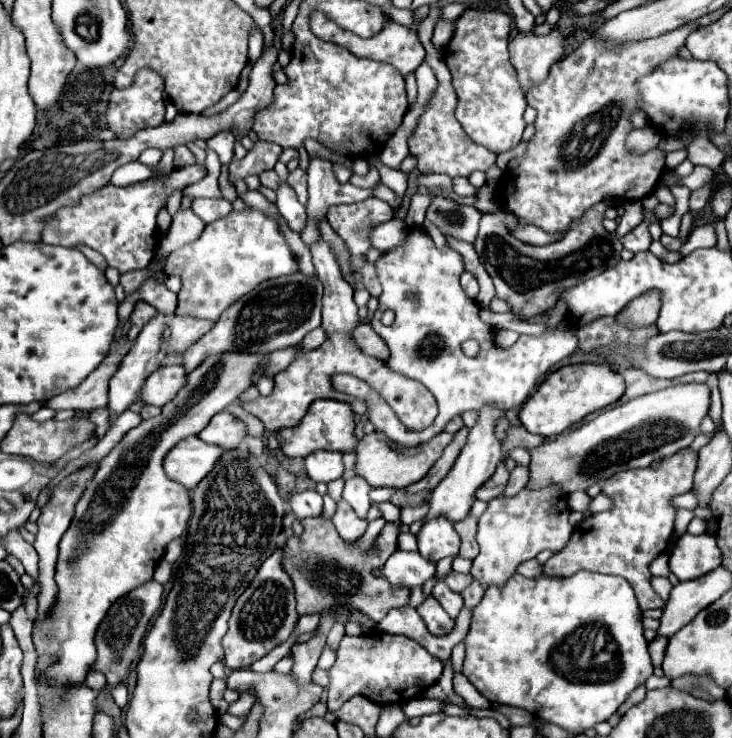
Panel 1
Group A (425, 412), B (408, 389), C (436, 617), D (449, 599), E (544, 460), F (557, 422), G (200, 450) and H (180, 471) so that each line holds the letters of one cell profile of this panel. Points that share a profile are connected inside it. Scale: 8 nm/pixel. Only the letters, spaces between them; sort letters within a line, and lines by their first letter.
A B
C
D
E
F
G H

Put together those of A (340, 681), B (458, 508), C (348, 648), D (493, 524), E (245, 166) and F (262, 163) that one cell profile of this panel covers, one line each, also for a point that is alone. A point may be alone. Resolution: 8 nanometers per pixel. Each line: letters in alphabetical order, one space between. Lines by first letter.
A C
B
D
E F

